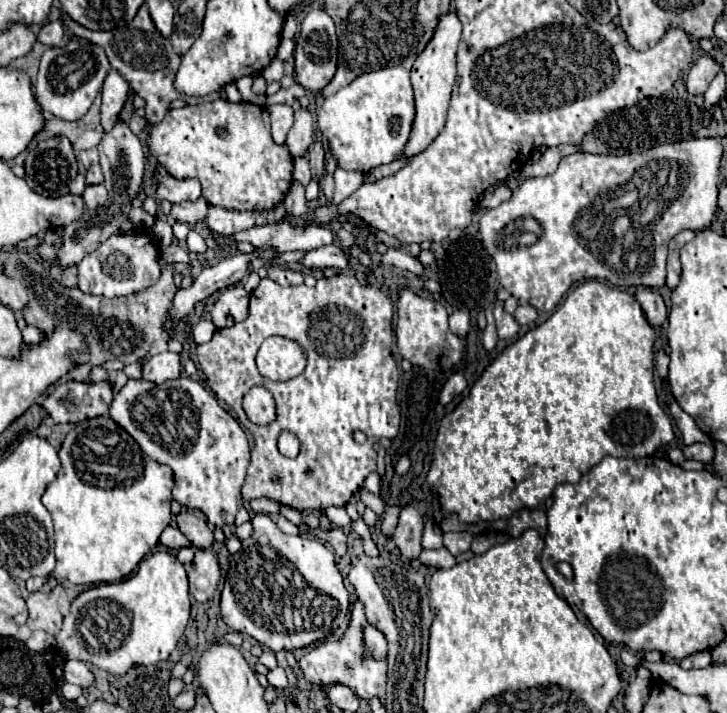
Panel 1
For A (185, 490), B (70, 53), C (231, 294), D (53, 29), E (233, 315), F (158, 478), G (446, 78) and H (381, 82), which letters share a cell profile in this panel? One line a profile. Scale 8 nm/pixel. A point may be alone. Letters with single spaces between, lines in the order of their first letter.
A
B
C E
D
F
G
H

